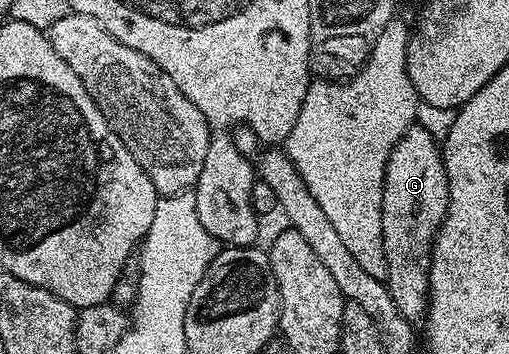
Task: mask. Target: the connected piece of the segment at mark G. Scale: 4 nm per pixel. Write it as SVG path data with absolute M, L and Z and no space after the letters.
M413 125L406 129L386 161L384 188L382 189L382 249L386 253L386 280L394 305L412 324L427 316L430 293L430 265L436 235L448 212L448 174L444 168L441 144L426 128Z

